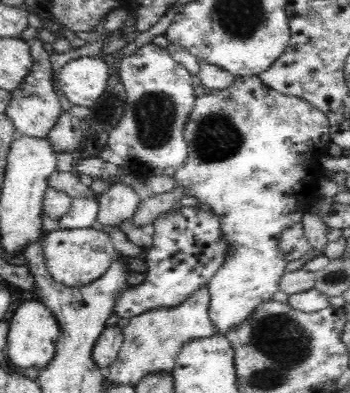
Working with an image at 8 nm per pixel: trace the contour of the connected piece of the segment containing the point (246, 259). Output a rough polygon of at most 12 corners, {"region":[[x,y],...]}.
{"region":[[259,75],[196,98],[173,177],[220,219],[216,334],[269,301],[324,112]]}

